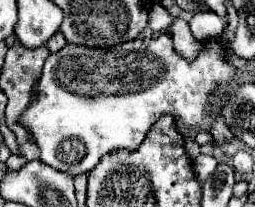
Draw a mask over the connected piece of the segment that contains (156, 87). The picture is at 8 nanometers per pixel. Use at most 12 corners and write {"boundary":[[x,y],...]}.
{"boundary":[[166,34],[46,58],[18,122],[76,176],[162,114],[198,128],[238,70]]}

